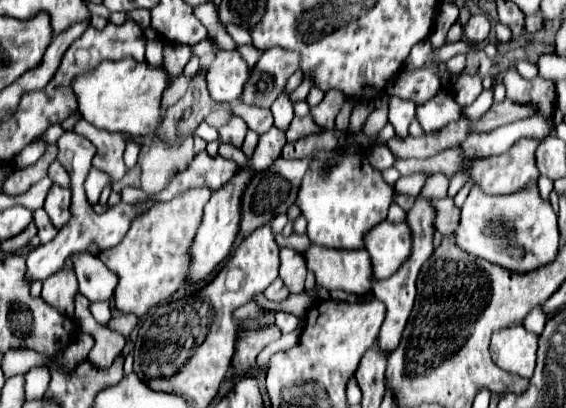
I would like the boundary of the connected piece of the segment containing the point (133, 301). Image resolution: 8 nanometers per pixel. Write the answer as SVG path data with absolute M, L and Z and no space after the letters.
M200 187L180 193L168 203L152 205L150 209L134 217L128 233L116 247L100 251L98 257L102 259L102 263L120 277L114 293L116 309L142 317L150 307L170 299L186 283L190 267L190 247L194 241L192 237L198 231L204 205L208 203L210 195L210 189Z

